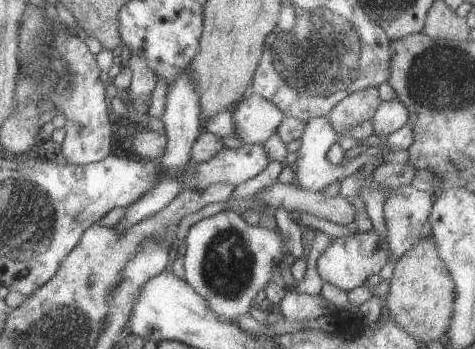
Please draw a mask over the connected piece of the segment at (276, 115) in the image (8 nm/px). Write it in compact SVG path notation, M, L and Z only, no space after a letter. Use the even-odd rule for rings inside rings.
M253 93L234 108L234 118L238 127L236 138L246 145L265 145L286 120L287 114L275 102Z

